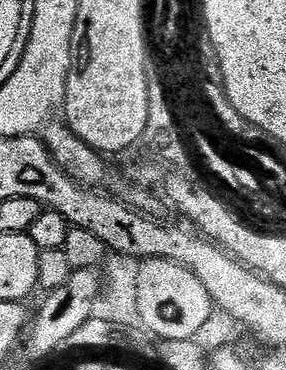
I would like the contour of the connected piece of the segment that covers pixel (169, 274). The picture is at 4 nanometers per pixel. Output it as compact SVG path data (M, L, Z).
M144 259L139 264L135 305L148 332L162 339L195 339L205 321L209 320L213 304L205 285L197 281L188 267L168 259Z

